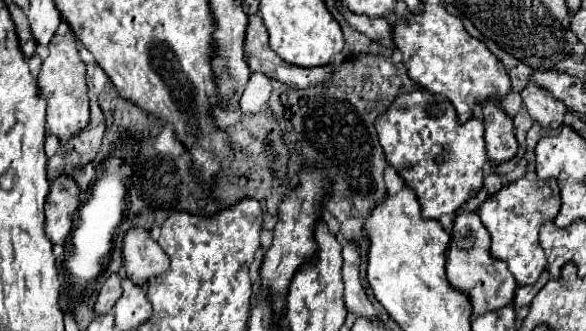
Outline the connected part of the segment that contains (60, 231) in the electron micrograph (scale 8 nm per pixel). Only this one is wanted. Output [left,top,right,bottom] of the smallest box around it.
[46,175,80,243]

